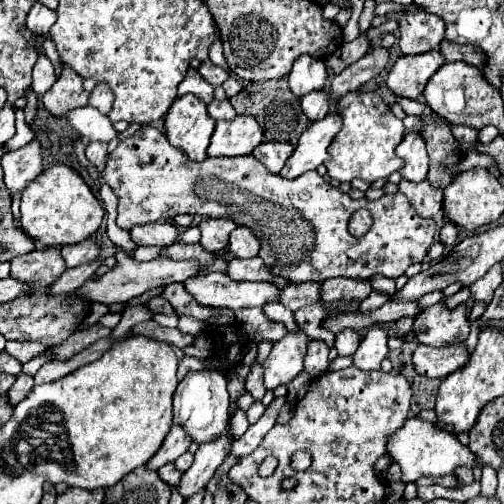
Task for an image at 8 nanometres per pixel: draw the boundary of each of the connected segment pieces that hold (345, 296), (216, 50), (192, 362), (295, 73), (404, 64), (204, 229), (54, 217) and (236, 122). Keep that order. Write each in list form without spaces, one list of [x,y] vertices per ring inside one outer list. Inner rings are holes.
[[[327,279],[323,283],[323,301],[321,303],[333,303],[333,301],[351,301],[351,299],[359,299],[363,301],[369,293],[371,293],[371,283],[369,281],[361,281],[361,279]]]
[[[217,41],[213,47],[211,47],[211,53],[209,53],[209,59],[211,59],[211,63],[215,63],[215,65],[219,65],[221,69],[225,69],[227,73],[229,73],[229,65],[227,65],[227,59],[223,57],[223,51],[221,51],[221,43]]]
[[[185,355],[185,357],[179,361],[177,379],[183,379],[187,371],[201,371],[201,369],[203,369],[203,363],[201,363],[201,359],[195,359],[195,357],[189,357],[189,355]]]
[[[301,55],[289,73],[289,87],[295,97],[305,97],[311,91],[319,91],[325,87],[327,69],[323,59],[315,59],[309,55]]]
[[[437,49],[423,55],[405,55],[395,61],[387,75],[387,87],[407,99],[419,99],[429,77],[443,65],[443,57]]]
[[[205,219],[205,221],[201,221],[201,225],[199,225],[201,247],[207,249],[209,253],[217,253],[217,251],[225,249],[227,241],[229,241],[229,233],[235,227],[237,225],[233,221],[227,221],[227,219]]]
[[[53,165],[43,171],[21,195],[21,225],[45,247],[81,243],[99,229],[103,215],[103,207],[91,187],[75,169],[67,165]]]
[[[237,115],[233,121],[219,121],[211,137],[207,155],[209,157],[233,157],[251,155],[253,149],[263,141],[263,131],[253,117]]]

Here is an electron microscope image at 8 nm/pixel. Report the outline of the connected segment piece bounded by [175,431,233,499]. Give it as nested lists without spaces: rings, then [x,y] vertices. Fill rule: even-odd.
[[[229,431],[227,437],[223,437],[223,441],[213,441],[211,445],[199,445],[199,451],[195,453],[193,465],[183,473],[179,485],[175,487],[179,491],[179,495],[189,499],[191,495],[203,491],[207,487],[215,469],[229,455],[231,441],[233,439],[231,439],[231,431]]]

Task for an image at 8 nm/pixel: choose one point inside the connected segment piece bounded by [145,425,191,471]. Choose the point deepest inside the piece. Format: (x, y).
(176, 443)

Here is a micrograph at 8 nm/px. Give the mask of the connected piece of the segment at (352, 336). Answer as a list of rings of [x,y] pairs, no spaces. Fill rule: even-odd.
[[[345,329],[335,337],[335,349],[339,355],[353,355],[359,343],[361,343],[361,337],[355,329]]]

